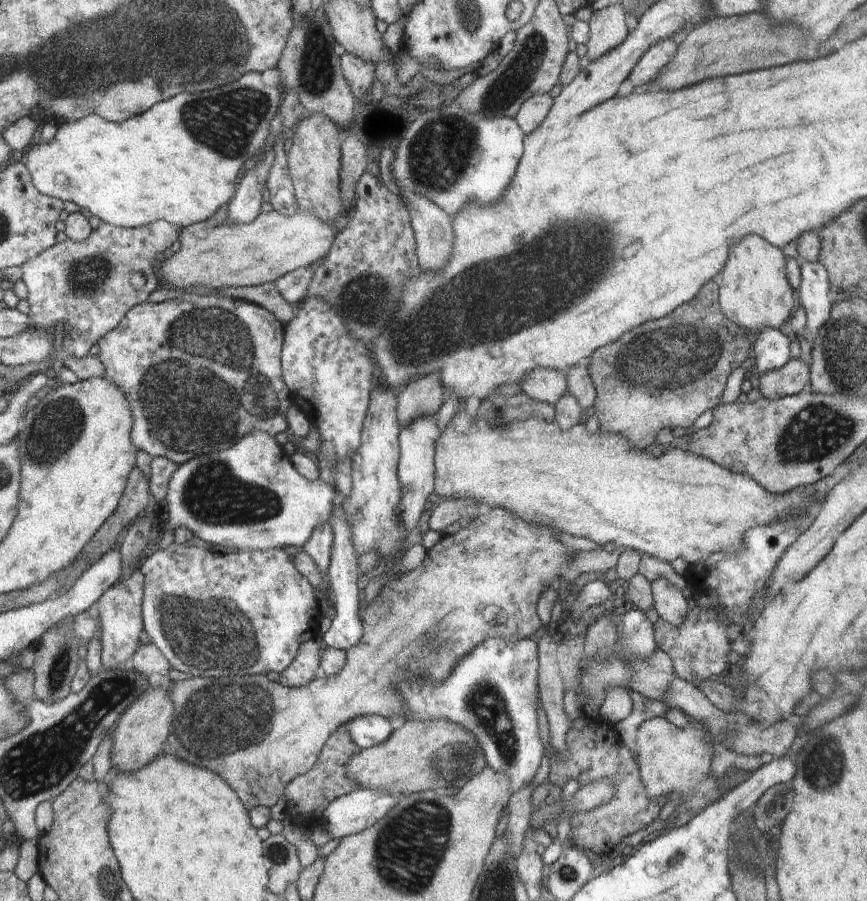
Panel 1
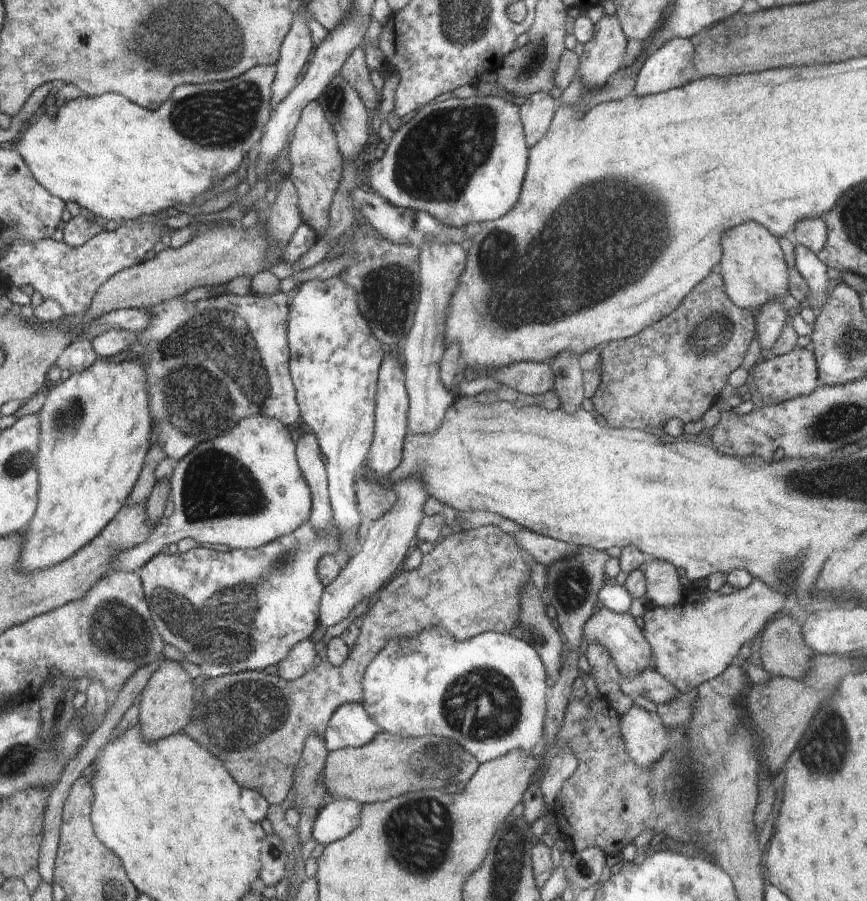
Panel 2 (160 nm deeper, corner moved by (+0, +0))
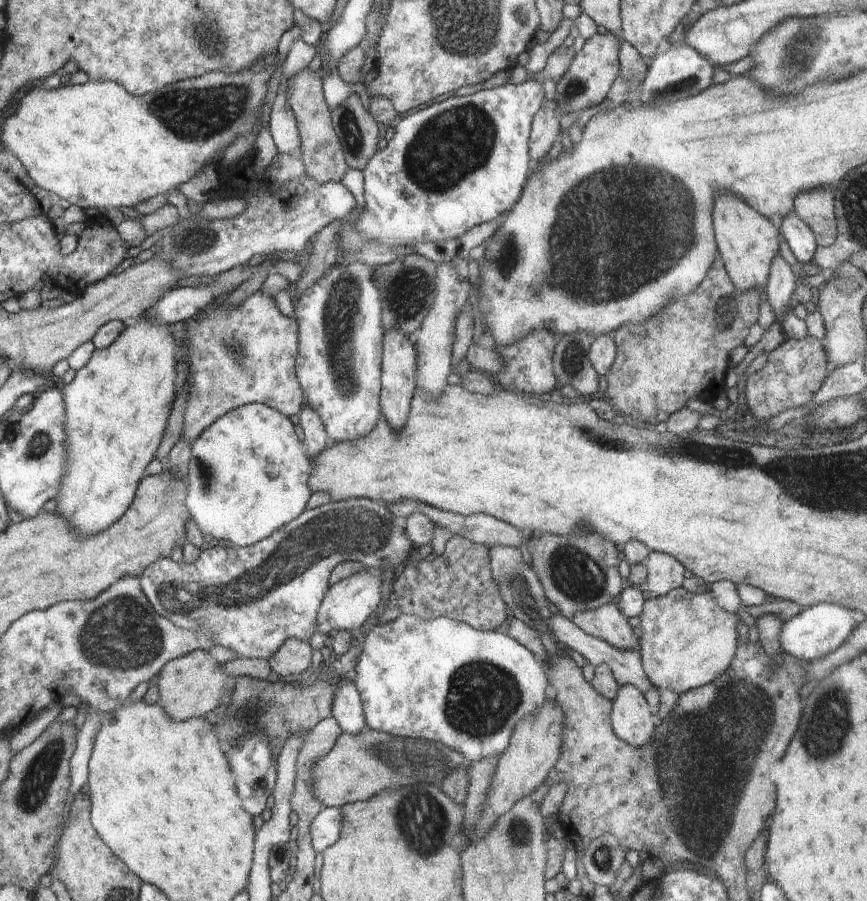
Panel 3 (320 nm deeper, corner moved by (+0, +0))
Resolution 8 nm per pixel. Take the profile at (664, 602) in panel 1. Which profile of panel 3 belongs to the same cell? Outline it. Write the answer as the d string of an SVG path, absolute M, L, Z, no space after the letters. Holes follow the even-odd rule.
M651 551L645 558L647 580L644 582L646 596L662 596L682 587L685 568L671 554Z

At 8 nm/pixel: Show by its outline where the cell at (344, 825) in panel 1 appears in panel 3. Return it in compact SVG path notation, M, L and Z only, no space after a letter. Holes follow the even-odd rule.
M322 807L310 825L310 840L315 852L324 852L338 842L343 830L343 813L336 807Z

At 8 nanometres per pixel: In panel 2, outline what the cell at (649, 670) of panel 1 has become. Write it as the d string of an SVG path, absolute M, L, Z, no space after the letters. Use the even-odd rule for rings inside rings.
M600 606L598 612L586 622L582 637L588 644L604 644L616 664L621 678L634 676L640 670L652 668L652 648L643 636L643 630L638 628L635 618L629 613L616 613Z

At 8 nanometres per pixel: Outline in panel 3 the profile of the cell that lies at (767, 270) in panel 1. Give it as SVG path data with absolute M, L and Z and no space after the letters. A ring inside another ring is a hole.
M726 192L716 196L716 242L718 258L726 264L727 276L740 291L762 287L770 274L771 260L779 253L778 225L746 204L742 198Z

